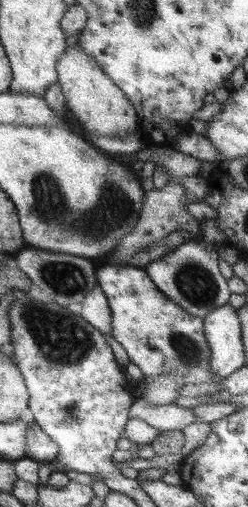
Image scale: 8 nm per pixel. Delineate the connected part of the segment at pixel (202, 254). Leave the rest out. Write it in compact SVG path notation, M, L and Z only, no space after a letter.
M191 239L177 246L166 257L148 263L144 269L156 288L187 313L204 318L208 313L228 305L231 292L218 269L218 251L202 239Z

